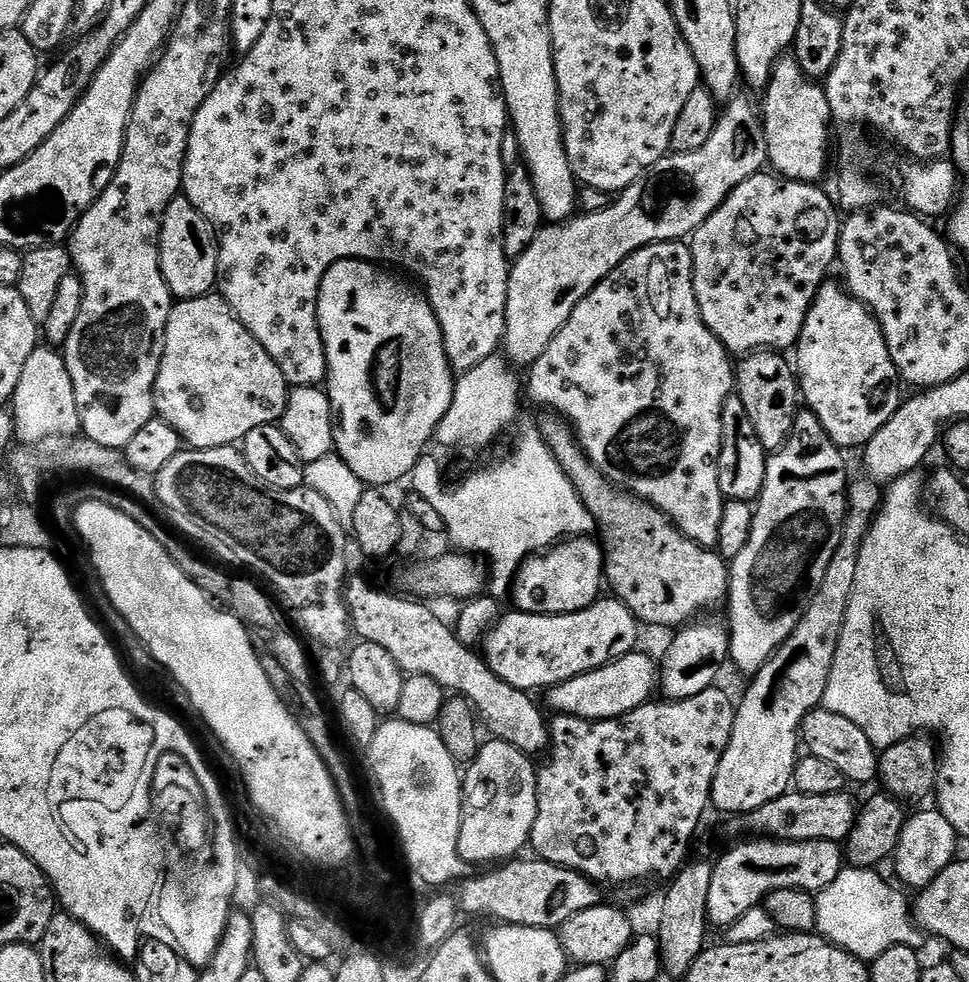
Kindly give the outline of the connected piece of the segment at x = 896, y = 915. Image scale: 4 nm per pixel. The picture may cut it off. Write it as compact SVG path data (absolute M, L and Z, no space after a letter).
M848 866L840 871L834 882L830 882L830 886L814 896L815 931L827 943L835 944L837 948L846 950L851 956L865 962L876 960L894 946L923 949L924 940L926 941L925 933L914 919L910 900L899 892L899 887L891 888L880 874L871 868Z

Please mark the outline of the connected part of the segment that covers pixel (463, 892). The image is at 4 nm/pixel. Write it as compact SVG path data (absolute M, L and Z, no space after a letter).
M516 858L485 871L488 873L482 876L473 874L468 879L460 880L459 911L465 917L485 916L500 924L558 930L566 922L570 922L574 914L582 914L582 910L590 910L595 904L601 903L601 889L580 872L539 858L524 859Z

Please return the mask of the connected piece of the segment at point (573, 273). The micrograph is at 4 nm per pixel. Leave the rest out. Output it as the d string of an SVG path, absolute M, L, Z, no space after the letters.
M737 94L717 115L714 134L710 134L706 146L698 146L698 150L689 152L672 152L654 162L645 175L615 197L608 209L576 214L570 220L552 222L541 228L538 238L534 238L534 242L515 259L508 273L502 352L509 365L524 370L538 362L554 334L558 334L558 330L566 326L570 314L574 314L574 306L578 306L578 302L582 302L582 298L586 298L590 290L594 290L594 286L605 280L622 261L630 258L630 254L651 244L687 241L693 232L699 230L702 222L706 222L706 218L710 218L710 214L714 214L714 210L718 210L718 206L742 186L742 182L761 175L767 164L768 135L764 133L761 113L757 105L755 108L743 94Z

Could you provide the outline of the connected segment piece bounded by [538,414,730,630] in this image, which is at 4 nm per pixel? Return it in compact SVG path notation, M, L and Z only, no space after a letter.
M559 415L541 416L544 417L538 421L540 436L554 454L566 477L573 483L578 498L596 520L595 531L598 533L598 540L604 553L603 579L608 588L612 587L611 595L623 602L641 625L653 624L656 628L672 628L671 630L679 630L689 622L695 621L699 617L696 615L706 611L707 608L716 608L719 604L721 607L722 602L728 599L730 571L724 557L686 539L676 529L676 525L647 500L639 500L636 496L611 484L608 478L588 461L588 456L580 448L571 427Z

